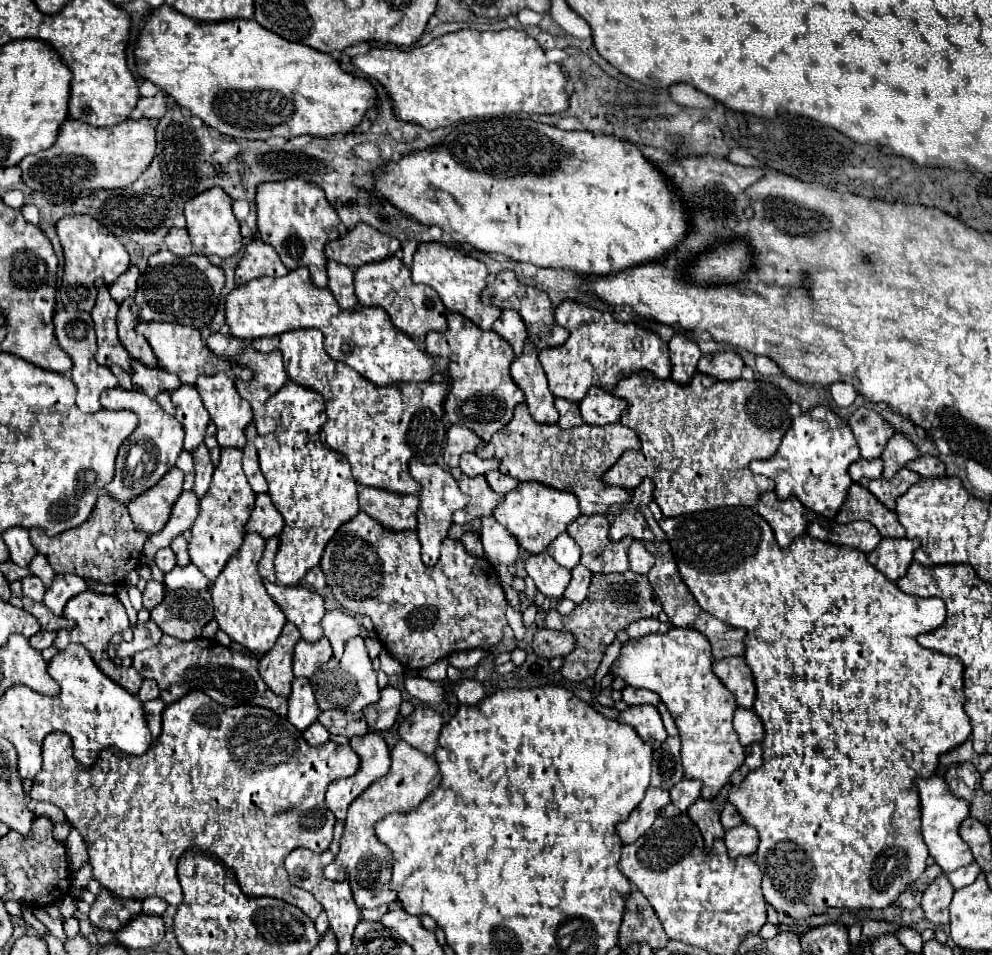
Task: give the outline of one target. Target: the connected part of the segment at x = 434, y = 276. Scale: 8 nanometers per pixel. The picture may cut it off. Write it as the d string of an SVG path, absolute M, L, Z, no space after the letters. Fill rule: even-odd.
M438 242L420 244L416 254L414 254L412 280L416 284L426 284L426 286L434 288L450 312L462 314L468 320L472 320L476 326L490 330L492 324L498 320L500 310L486 306L480 300L480 292L486 286L486 276L488 276L488 270L480 260L474 260L474 258L470 258L470 256L466 256L454 248L448 248L444 244L438 244Z

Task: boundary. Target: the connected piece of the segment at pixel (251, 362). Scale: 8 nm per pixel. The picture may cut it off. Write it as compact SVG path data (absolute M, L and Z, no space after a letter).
M238 342L236 348L248 348L248 350L238 350L238 358L246 356L246 366L254 372L252 382L234 382L238 394L250 402L252 410L254 410L254 424L260 436L270 434L276 428L276 422L272 418L266 416L264 412L264 404L270 396L274 396L288 380L286 370L282 366L282 352L274 350L268 354L262 354L258 350L254 350L252 346Z

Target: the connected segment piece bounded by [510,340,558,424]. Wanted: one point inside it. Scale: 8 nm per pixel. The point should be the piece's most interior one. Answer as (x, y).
(526, 371)

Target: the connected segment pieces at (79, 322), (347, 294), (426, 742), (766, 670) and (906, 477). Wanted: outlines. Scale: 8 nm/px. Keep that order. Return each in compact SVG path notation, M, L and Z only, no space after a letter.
M56 312L54 314L54 334L56 340L60 342L60 346L68 352L68 356L74 362L72 368L72 382L78 388L76 394L76 406L86 412L86 414L94 414L98 412L100 406L100 394L106 388L116 388L118 386L118 378L110 372L110 368L100 368L100 364L96 364L94 354L96 354L96 334L94 334L94 324L88 312Z
M328 260L328 290L334 294L336 302L340 304L340 308L350 310L358 304L356 294L354 294L354 284L352 284L352 270L348 266L336 264L332 260Z
M416 708L404 722L400 724L400 738L414 746L416 750L432 756L438 746L438 736L442 730L442 716L432 708Z
M736 506L736 508L718 508L718 510L706 510L706 512L694 512L694 514L686 514L686 516L676 516L676 518L662 518L660 522L660 528L664 530L664 534L668 536L668 542L670 542L670 548L674 552L674 558L676 558L676 564L678 564L678 570L680 570L680 576L682 580L688 584L690 592L694 594L696 602L700 604L702 610L710 612L714 618L730 624L730 626L736 626L736 628L744 628L748 630L748 640L746 640L746 664L750 666L752 674L754 674L754 684L756 684L756 702L754 702L754 712L760 716L764 728L766 728L766 736L762 740L762 750L764 750L764 764L752 772L748 772L748 776L742 780L742 784L734 790L730 790L728 794L728 802L732 802L736 806L736 810L740 812L740 816L744 818L746 824L754 826L758 830L758 836L760 836L760 844L758 844L758 850L756 850L756 864L760 866L762 872L768 872L768 876L772 876L772 900L766 898L766 902L776 910L776 912L782 912L782 914L788 914L790 918L794 920L800 920L800 918L808 918L808 916L814 916L814 914L824 914L828 908L842 908L842 910L862 910L862 908L870 908L870 910L884 910L888 908L890 904L894 904L898 900L898 896L904 892L904 888L908 888L908 884L912 884L914 880L920 878L920 874L926 870L928 866L928 848L924 844L924 838L922 838L922 832L920 832L920 798L918 798L918 792L916 792L916 786L914 786L914 780L916 778L930 778L936 768L938 768L938 758L944 754L944 752L950 752L954 750L956 746L964 744L970 734L972 734L972 728L970 728L970 720L964 712L964 692L962 692L962 660L960 658L950 658L946 654L940 654L936 650L928 650L928 648L922 648L916 638L920 634L926 634L926 632L932 632L936 628L940 628L946 620L946 608L944 608L944 602L940 598L916 598L916 596L908 596L904 592L900 592L900 588L896 584L892 584L882 572L878 572L872 564L868 564L866 560L866 554L856 550L856 548L842 548L842 546L836 546L836 544L830 544L830 542L822 542L822 540L816 540L812 536L800 536L796 538L790 546L787 548L780 548L776 544L776 538L774 538L774 532L772 528L768 526L768 522L762 520L762 516L758 516L752 508L744 508L744 506Z
M902 468L900 472L896 472L896 476L892 480L862 480L860 484L866 486L886 508L894 510L896 506L896 498L902 496L904 492L908 492L908 488L912 484L916 484L920 480L920 476L916 476L912 470Z

